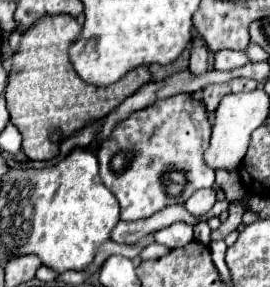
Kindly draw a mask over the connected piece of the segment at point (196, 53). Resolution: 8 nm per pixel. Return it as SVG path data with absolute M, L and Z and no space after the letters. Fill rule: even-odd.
M194 31L194 47L192 47L192 55L190 55L190 73L204 75L206 71L208 71L208 51L202 45L202 39L198 37L198 33Z

